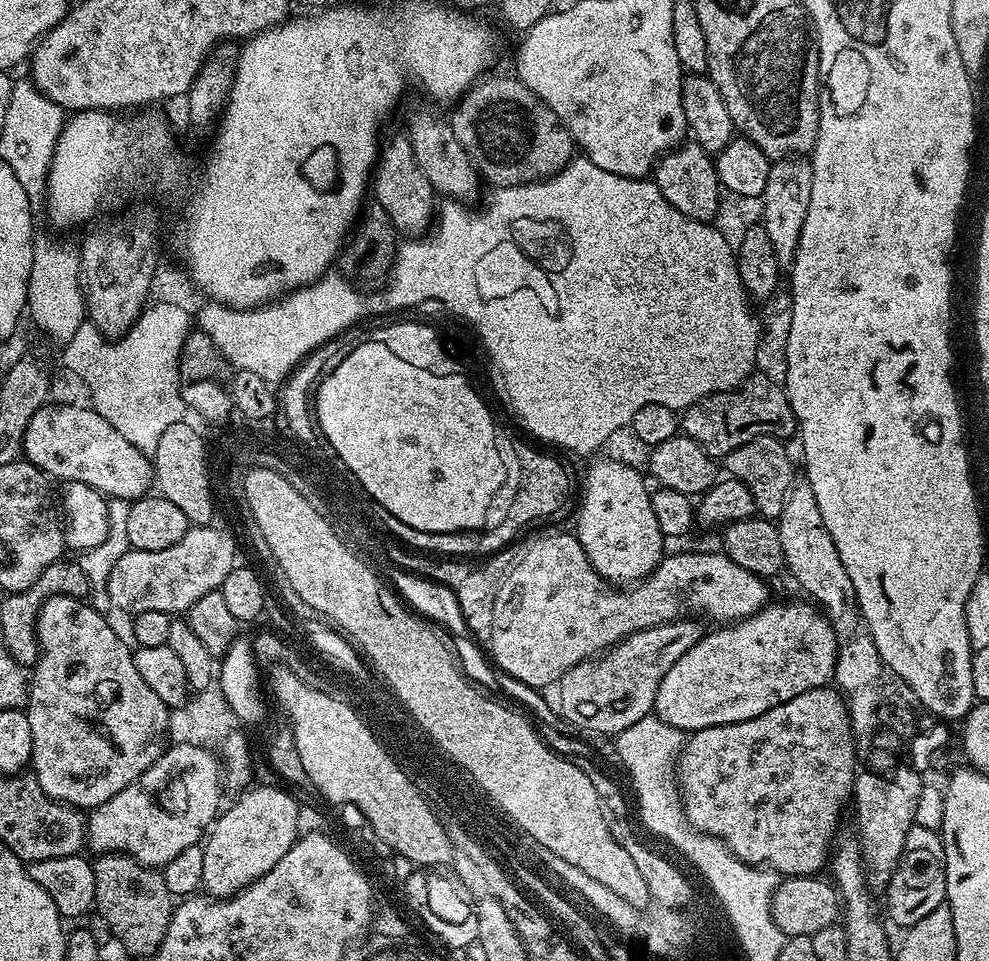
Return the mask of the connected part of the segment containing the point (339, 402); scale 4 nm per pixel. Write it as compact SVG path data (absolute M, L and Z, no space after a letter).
M359 345L356 356L346 354L314 392L320 424L329 442L372 488L372 496L380 496L396 516L416 524L416 528L480 524L480 516L488 508L488 496L500 484L500 460L496 460L496 448L492 448L490 412L488 408L478 410L481 398L479 391L474 396L466 394L453 380L412 380L412 372L404 372L404 366L388 364L388 356L380 356L380 348Z

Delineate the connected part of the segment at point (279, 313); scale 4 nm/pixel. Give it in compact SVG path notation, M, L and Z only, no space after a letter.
M325 274L305 288L297 288L275 302L258 308L228 308L208 302L199 327L236 370L250 370L276 386L288 379L292 369L316 346L328 343L338 330L348 330L364 312L364 304L353 285L340 274Z

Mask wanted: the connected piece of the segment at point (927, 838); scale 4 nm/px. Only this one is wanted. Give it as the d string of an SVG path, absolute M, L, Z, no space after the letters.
M914 826L906 834L906 846L900 859L899 866L893 872L888 887L888 916L887 919L907 930L914 922L922 922L930 910L934 910L946 900L946 854L944 840L935 827L920 828Z

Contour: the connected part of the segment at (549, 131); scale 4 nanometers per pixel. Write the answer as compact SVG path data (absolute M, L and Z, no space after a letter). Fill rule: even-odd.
M485 75L476 81L450 115L450 123L462 150L485 181L496 188L535 184L547 180L574 159L572 135L561 126L559 118L515 75ZM496 132L508 139L508 152L500 152Z

